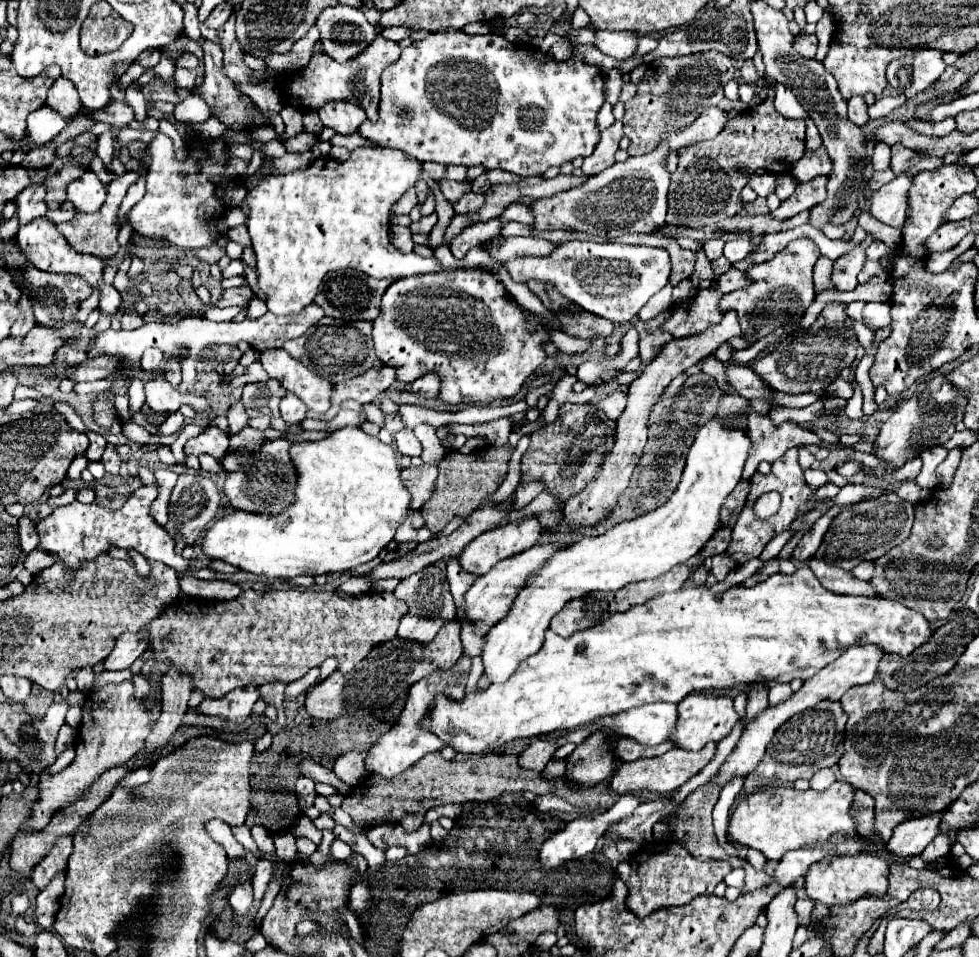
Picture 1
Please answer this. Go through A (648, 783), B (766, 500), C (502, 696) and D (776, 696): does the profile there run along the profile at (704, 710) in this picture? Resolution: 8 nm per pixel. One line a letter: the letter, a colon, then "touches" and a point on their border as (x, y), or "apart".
A: touches (696, 750)
B: apart
C: touches (688, 694)
D: apart

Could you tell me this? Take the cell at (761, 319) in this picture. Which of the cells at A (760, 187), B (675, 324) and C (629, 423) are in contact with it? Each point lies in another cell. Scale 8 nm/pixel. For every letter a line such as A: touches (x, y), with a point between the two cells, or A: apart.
A: apart
B: touches (719, 303)
C: touches (738, 320)

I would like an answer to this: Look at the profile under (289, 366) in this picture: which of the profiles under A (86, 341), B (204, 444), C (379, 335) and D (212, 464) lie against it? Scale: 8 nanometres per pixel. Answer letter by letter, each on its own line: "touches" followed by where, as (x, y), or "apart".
A: touches (271, 348)
B: apart
C: apart
D: apart

